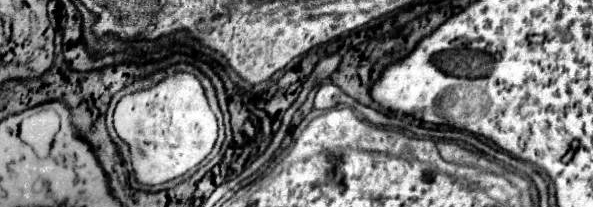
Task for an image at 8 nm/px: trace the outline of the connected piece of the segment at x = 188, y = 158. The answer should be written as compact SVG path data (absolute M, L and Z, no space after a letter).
M188 71L172 73L150 89L124 95L114 109L114 129L130 145L136 179L144 185L158 185L192 171L212 151L218 137L216 117L202 83Z

